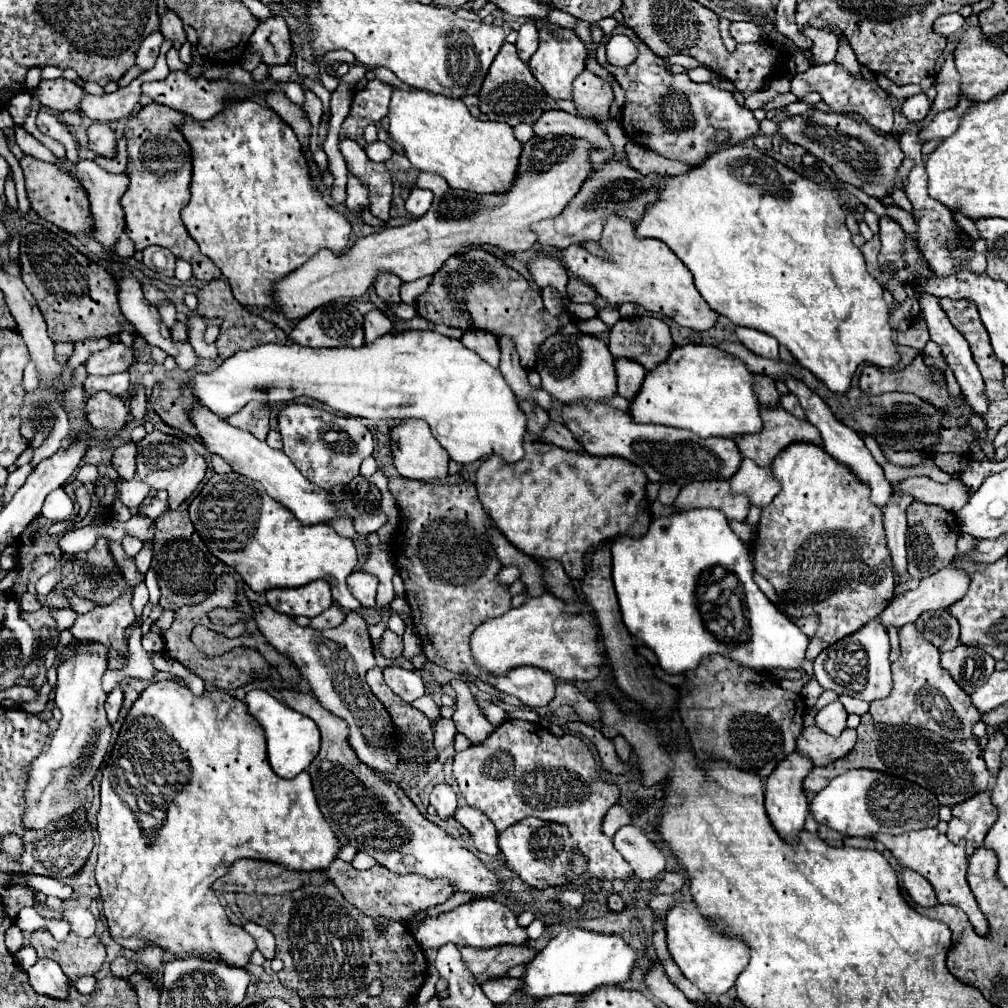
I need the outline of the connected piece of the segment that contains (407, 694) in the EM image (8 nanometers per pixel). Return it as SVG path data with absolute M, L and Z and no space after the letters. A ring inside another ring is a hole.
M387 666L387 668L383 668L383 674L385 674L387 686L405 702L415 702L417 698L421 698L425 694L421 678L411 670Z

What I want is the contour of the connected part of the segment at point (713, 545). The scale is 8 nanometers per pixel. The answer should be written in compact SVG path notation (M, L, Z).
M695 508L695 510L687 510L687 512L677 512L669 518L657 518L651 522L649 532L643 538L615 538L613 546L613 582L615 582L615 590L617 590L617 598L619 598L619 606L621 606L621 616L623 616L623 624L627 626L627 630L637 636L639 640L643 640L657 656L659 666L669 672L669 674L683 674L689 670L695 670L703 658L711 656L711 654L721 654L725 658L735 660L739 666L743 668L751 668L755 672L767 672L773 668L783 668L783 670L803 670L803 662L805 662L805 650L809 644L809 638L799 630L799 626L795 626L791 620L787 620L783 614L777 612L777 608L769 602L769 598L757 588L757 584L753 582L753 554L747 548L747 544L743 544L733 530L729 528L729 522L725 520L725 514L719 510L711 510L711 508Z

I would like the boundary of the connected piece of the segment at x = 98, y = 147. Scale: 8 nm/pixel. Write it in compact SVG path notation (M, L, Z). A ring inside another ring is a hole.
M99 122L91 124L87 128L87 138L89 138L89 150L93 150L99 156L113 158L117 138L115 138L115 132L107 124L99 124Z

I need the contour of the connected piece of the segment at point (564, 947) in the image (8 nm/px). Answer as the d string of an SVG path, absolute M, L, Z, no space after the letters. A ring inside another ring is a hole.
M569 928L557 934L547 942L547 946L529 962L527 972L523 974L525 980L525 990L529 998L545 998L545 996L555 996L555 994L573 994L573 996L585 996L593 992L597 986L619 986L625 984L635 968L637 962L637 950L629 946L621 934L601 934L601 932L591 932L583 928Z

